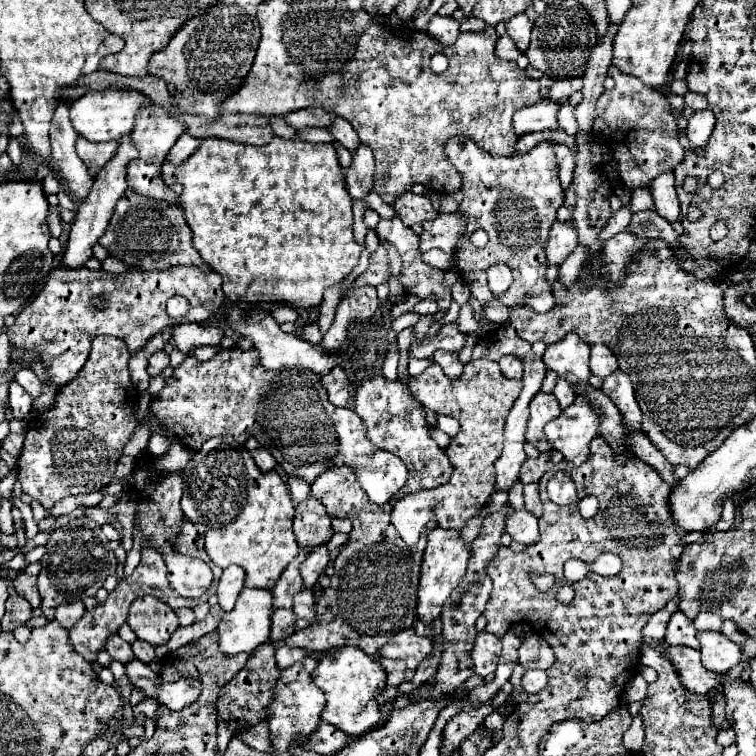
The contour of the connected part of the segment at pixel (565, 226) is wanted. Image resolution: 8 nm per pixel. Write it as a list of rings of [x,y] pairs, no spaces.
[[[557,221],[551,225],[549,243],[545,247],[549,263],[563,263],[567,255],[577,247],[577,231],[571,221]]]

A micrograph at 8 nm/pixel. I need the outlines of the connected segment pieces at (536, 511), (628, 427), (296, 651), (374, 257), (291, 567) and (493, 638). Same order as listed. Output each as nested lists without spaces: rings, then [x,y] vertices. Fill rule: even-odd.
[[[537,483],[525,485],[525,507],[527,507],[533,515],[537,515],[537,517],[543,515],[543,503],[541,503],[541,499],[539,499]]]
[[[615,371],[603,381],[601,391],[611,397],[611,401],[617,405],[619,413],[623,415],[625,431],[641,431],[641,409],[635,399],[635,391],[629,383],[629,377],[621,371]]]
[[[283,645],[283,647],[279,647],[279,649],[275,651],[275,659],[277,659],[277,665],[279,665],[281,669],[291,667],[293,663],[297,663],[297,661],[305,659],[307,655],[309,655],[309,651],[307,651],[307,649],[299,649],[299,647],[287,647],[287,645]]]
[[[382,245],[371,254],[369,266],[365,273],[361,273],[351,287],[361,287],[361,285],[373,285],[373,287],[379,287],[383,283],[387,283],[391,277],[391,269],[387,258],[387,252]]]
[[[301,549],[299,555],[287,565],[287,569],[281,573],[275,589],[273,589],[273,595],[275,595],[275,607],[285,607],[285,609],[291,609],[293,607],[293,595],[295,591],[303,585],[303,579],[301,579],[301,573],[299,573],[299,565],[307,559],[309,555],[309,549]]]
[[[481,631],[475,639],[473,649],[473,671],[479,677],[485,677],[489,673],[495,673],[497,663],[501,657],[501,639],[493,633]]]

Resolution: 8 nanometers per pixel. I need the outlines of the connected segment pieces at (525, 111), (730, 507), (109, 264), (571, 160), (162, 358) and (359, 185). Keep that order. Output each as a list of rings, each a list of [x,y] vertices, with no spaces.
[[[541,99],[539,103],[527,105],[513,115],[513,131],[517,135],[523,135],[531,131],[557,129],[559,127],[557,113],[559,113],[559,103]]]
[[[725,503],[723,505],[723,513],[721,513],[721,519],[715,523],[717,529],[729,529],[735,521],[735,503]]]
[[[107,257],[107,259],[101,263],[101,269],[107,271],[107,273],[125,273],[125,271],[131,271],[131,267],[127,269],[125,263],[121,263],[121,261],[115,259],[115,257]]]
[[[555,143],[555,155],[557,155],[557,161],[559,161],[559,175],[561,175],[561,185],[567,189],[571,185],[571,177],[573,177],[573,169],[575,169],[575,157],[573,153],[569,151],[567,145],[559,145]]]
[[[155,351],[155,353],[151,355],[151,359],[149,359],[147,373],[149,373],[151,377],[155,377],[155,375],[163,373],[165,367],[169,367],[169,355],[167,355],[165,351]]]
[[[361,145],[355,155],[353,155],[353,163],[347,171],[347,191],[353,199],[363,199],[371,189],[373,189],[373,181],[375,181],[375,159],[373,153],[369,151],[369,147]]]

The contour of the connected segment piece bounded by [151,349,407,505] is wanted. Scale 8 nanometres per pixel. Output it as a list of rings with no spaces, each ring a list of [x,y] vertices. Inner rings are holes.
[[[221,349],[205,363],[187,357],[155,395],[151,411],[191,449],[201,449],[211,437],[231,435],[241,445],[249,437],[255,437],[287,475],[305,479],[309,485],[329,467],[355,465],[361,473],[369,473],[371,469],[381,473],[383,469],[383,505],[407,479],[403,461],[397,455],[381,451],[367,439],[367,429],[355,411],[329,403],[317,373],[303,367],[269,371],[261,365],[255,349],[231,349],[231,353],[229,349]]]

